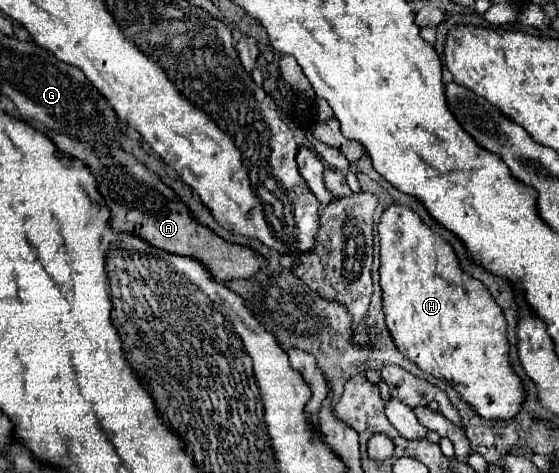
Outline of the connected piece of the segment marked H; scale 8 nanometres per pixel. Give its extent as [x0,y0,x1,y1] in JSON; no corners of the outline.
[379,205,525,421]

